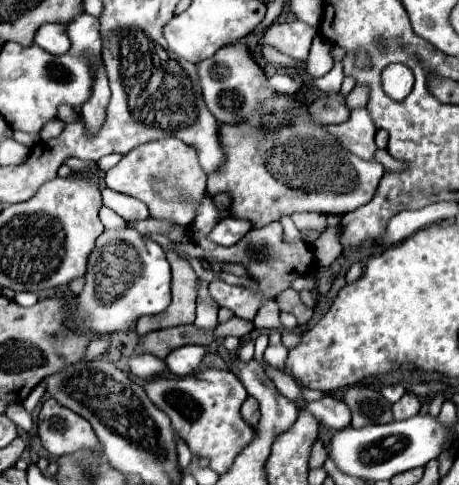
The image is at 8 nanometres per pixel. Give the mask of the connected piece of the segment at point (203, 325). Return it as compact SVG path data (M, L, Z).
M198 305L198 317L196 317L196 323L194 323L198 329L206 331L206 333L212 333L218 325L216 321L216 309L212 307L206 307L206 305Z

